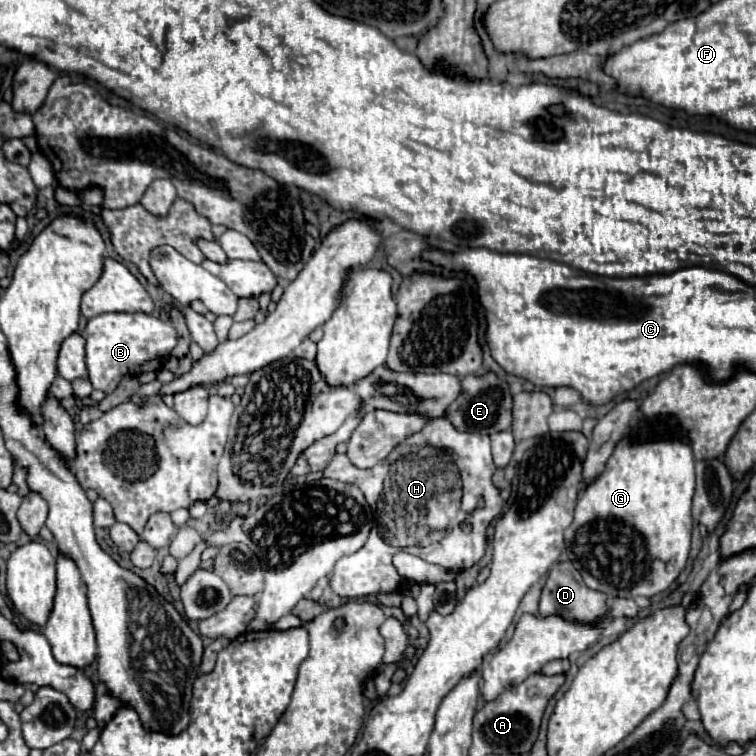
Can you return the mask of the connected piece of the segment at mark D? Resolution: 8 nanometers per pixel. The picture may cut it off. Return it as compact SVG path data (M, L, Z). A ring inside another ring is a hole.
M560 562L558 568L550 570L540 596L540 616L562 616L568 622L596 626L602 618L608 616L608 610L610 606L606 594L598 590L590 590L570 562Z

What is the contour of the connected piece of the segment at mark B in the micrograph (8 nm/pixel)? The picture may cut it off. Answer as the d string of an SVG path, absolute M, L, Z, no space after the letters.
M100 314L88 320L82 338L86 340L88 378L94 388L110 394L124 376L138 376L142 372L158 372L176 346L176 330L152 314Z

